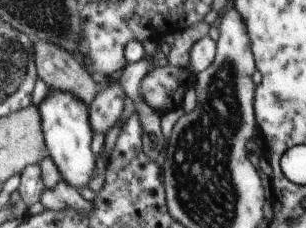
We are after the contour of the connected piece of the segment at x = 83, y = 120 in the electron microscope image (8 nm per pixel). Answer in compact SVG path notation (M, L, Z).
M49 89L48 95L36 107L42 119L45 154L50 156L56 164L61 179L64 179L76 191L84 193L90 188L88 179L94 169L94 155L90 151L90 137L92 137L91 125L88 125L90 113L86 113L83 100L72 92Z

